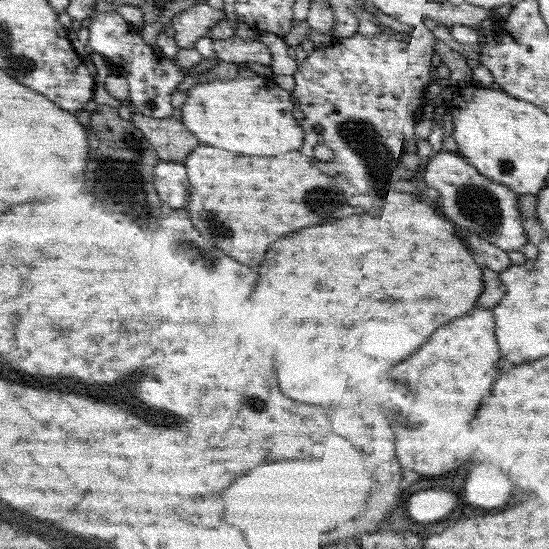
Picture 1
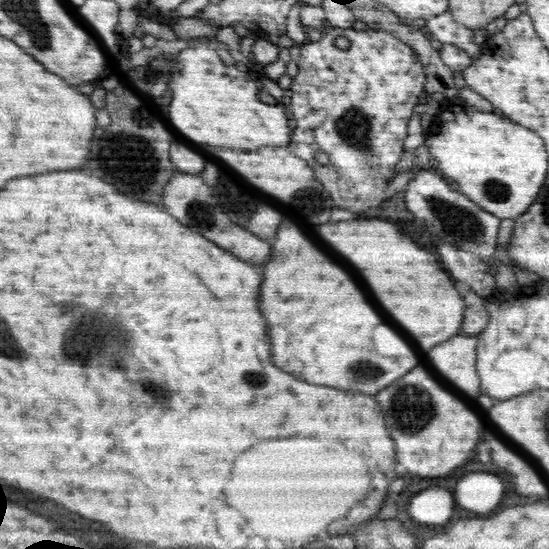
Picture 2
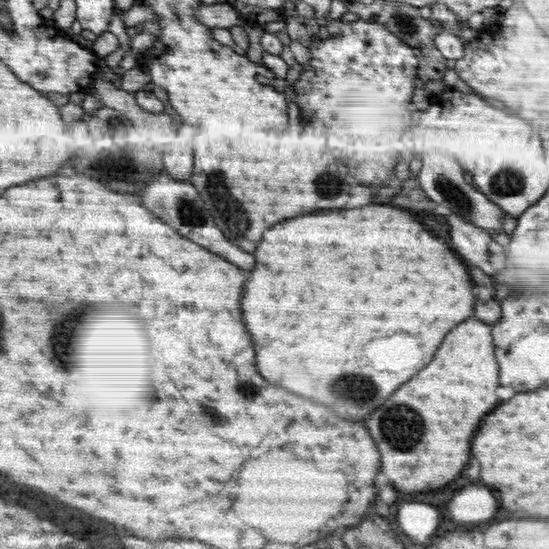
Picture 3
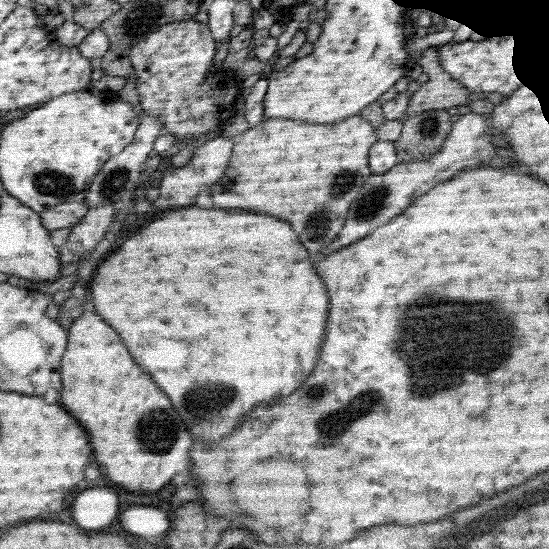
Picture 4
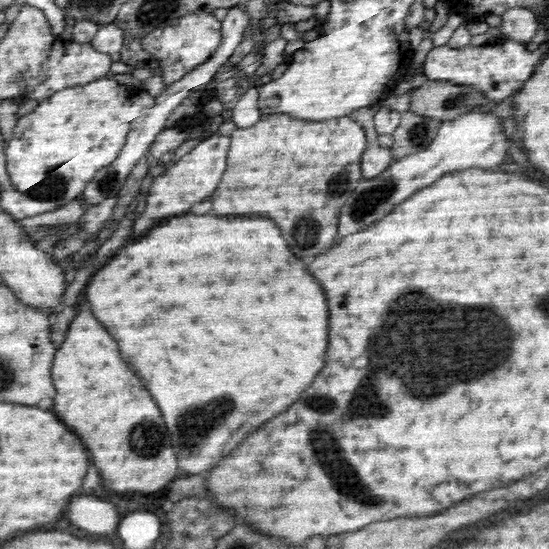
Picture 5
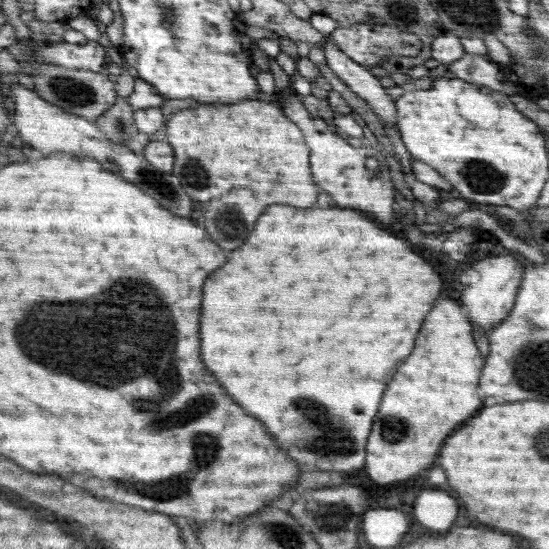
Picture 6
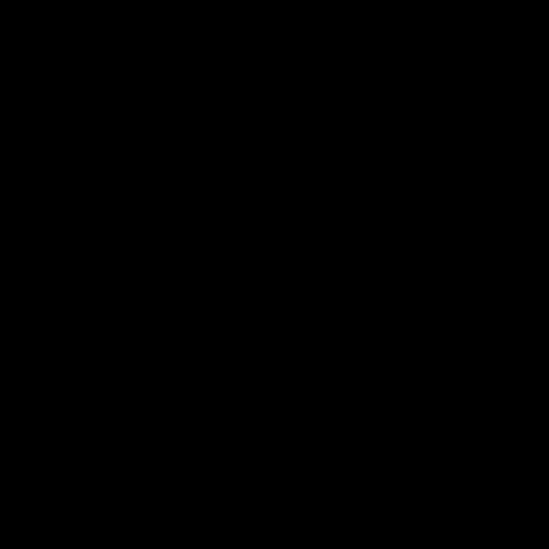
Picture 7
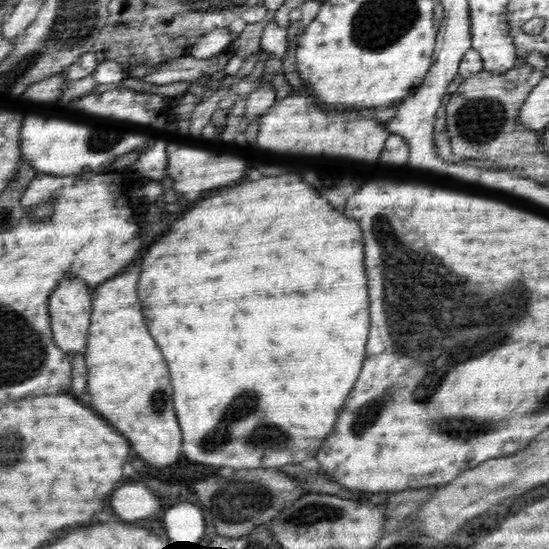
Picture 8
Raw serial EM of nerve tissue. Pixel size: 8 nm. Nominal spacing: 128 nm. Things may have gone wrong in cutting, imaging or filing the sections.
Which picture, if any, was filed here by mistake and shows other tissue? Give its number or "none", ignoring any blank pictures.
none

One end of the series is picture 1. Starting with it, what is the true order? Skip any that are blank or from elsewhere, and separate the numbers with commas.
1, 2, 3, 4, 5, 6, 8

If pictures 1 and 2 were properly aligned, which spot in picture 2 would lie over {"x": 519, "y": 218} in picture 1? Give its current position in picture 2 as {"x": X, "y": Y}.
{"x": 513, "y": 244}

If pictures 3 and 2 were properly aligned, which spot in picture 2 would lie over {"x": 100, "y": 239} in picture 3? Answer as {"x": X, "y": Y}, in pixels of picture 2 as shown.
{"x": 101, "y": 231}

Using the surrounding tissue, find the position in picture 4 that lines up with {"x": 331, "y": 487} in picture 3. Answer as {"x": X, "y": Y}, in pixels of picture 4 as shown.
{"x": 225, "y": 487}

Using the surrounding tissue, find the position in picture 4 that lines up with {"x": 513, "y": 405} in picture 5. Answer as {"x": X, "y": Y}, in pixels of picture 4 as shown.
{"x": 524, "y": 399}

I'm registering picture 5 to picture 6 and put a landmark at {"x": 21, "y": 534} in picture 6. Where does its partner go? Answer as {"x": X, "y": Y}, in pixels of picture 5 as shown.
{"x": 516, "y": 540}

